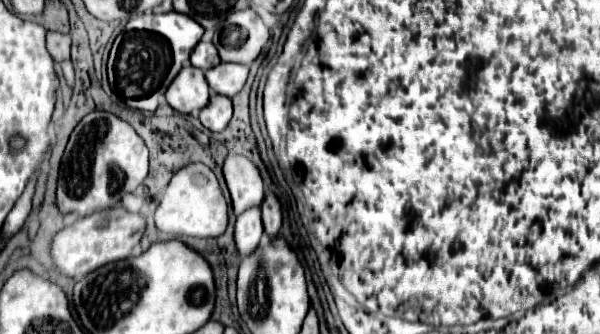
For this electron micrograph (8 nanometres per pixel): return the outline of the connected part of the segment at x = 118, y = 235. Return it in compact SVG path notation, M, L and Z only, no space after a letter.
M122 206L110 208L110 210L100 210L100 212L94 212L86 218L82 218L80 222L76 222L72 226L66 226L64 230L60 230L56 234L56 238L52 242L52 260L58 266L60 274L80 280L82 276L86 276L88 272L104 266L104 264L128 258L132 254L134 246L140 244L144 230L146 230L146 220L138 212L128 212Z

